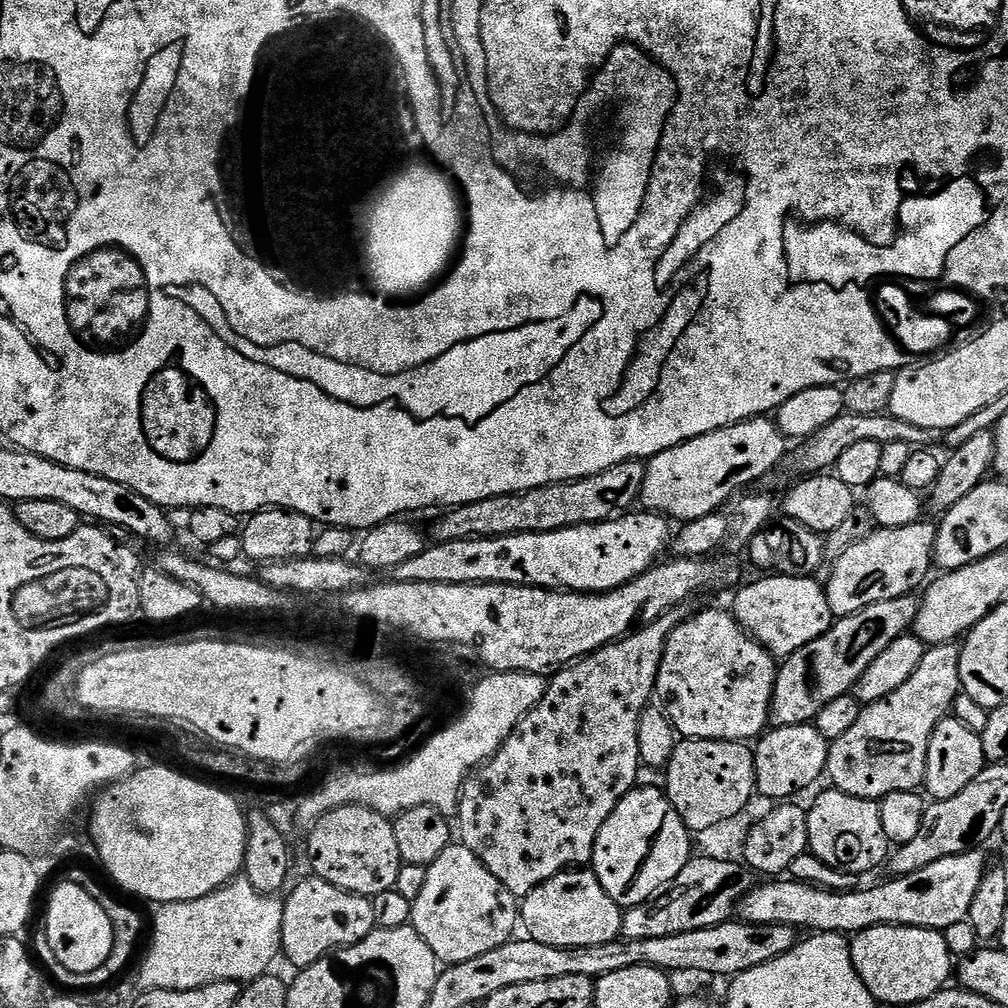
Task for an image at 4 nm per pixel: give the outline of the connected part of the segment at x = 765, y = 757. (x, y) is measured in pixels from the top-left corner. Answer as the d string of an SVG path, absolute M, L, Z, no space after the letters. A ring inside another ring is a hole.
M812 722L765 731L754 744L757 793L772 800L768 802L784 802L795 797L795 792L806 791L819 776L825 775L829 743Z

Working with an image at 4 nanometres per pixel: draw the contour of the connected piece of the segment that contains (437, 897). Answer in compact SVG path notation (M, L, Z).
M449 844L427 870L422 894L412 901L410 924L441 965L470 962L470 958L478 958L478 954L498 950L498 946L517 935L520 920L517 896L510 894L466 845Z

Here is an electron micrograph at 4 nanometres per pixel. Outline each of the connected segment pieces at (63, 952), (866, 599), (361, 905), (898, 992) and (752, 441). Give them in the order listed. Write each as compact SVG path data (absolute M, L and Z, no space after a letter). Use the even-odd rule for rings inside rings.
M61 882L53 890L48 900L44 928L48 931L48 948L60 968L74 974L90 974L90 970L98 970L98 966L110 958L110 950L114 946L114 926L110 926L110 918L106 918L106 910L102 910L96 897L82 890L82 886Z
M927 522L901 528L877 527L866 538L854 542L854 546L850 546L850 550L846 550L846 554L842 554L842 558L838 558L838 562L831 565L832 573L829 574L828 580L826 579L826 591L833 617L849 616L858 610L866 610L866 606L874 606L874 602L893 600L915 593L915 588L919 589L929 579L928 571L933 571L936 530L935 523Z
M319 878L311 879L302 881L292 893L289 891L284 900L280 947L283 959L288 959L296 970L308 968L329 952L366 938L377 928L369 897L347 892Z
M887 924L855 933L850 943L854 970L858 970L858 978L862 978L866 990L870 990L870 994L881 1005L914 1006L944 991L953 979L954 957L946 946L943 931Z
M756 416L753 420L744 420L729 428L719 428L710 434L702 434L693 440L682 442L670 450L662 450L651 457L646 464L646 478L642 482L639 503L647 511L659 512L676 522L687 522L694 518L706 518L706 514L719 512L728 499L743 493L755 480L763 478L767 472L777 471L778 465L786 455L786 437L780 431L775 419L768 416Z

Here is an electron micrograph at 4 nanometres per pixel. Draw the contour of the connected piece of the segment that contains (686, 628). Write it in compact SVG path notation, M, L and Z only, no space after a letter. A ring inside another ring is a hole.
M708 608L705 612L689 615L687 620L683 620L678 627L672 631L670 638L666 642L666 650L662 658L662 666L658 670L656 679L655 695L662 705L668 717L672 719L672 725L676 728L681 737L694 740L735 740L737 742L752 742L757 739L769 727L772 715L772 695L776 689L776 673L778 671L777 657L773 656L768 649L761 646L744 627L737 622L731 611L719 612L716 608Z

